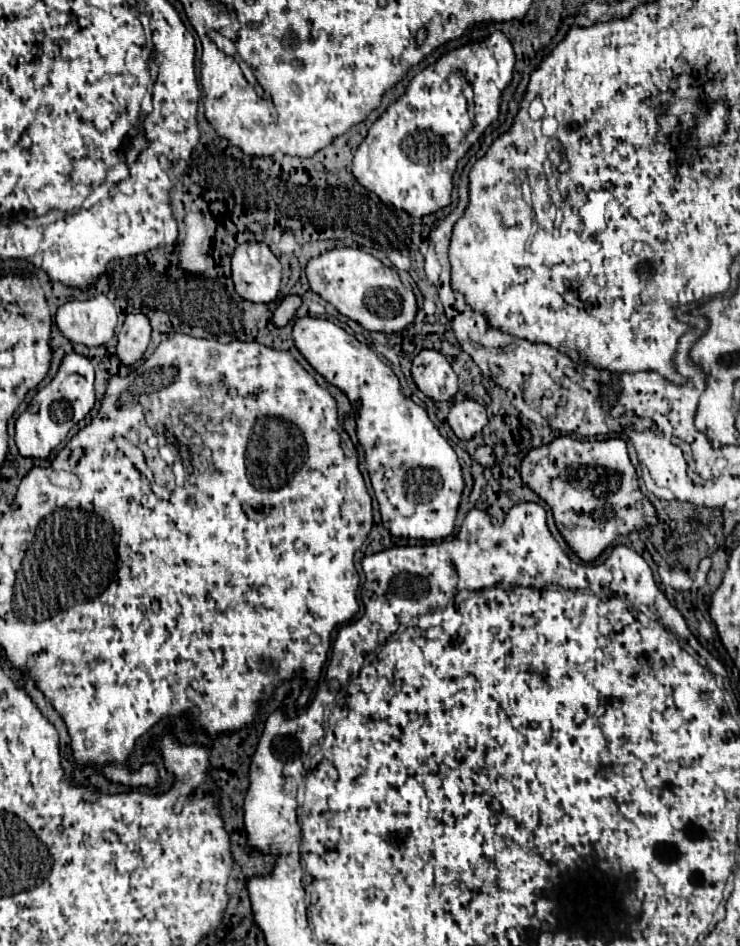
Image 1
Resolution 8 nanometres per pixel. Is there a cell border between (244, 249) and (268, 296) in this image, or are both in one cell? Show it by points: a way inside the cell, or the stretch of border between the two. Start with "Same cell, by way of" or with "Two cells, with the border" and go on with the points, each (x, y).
Same cell, by way of (244, 258)

